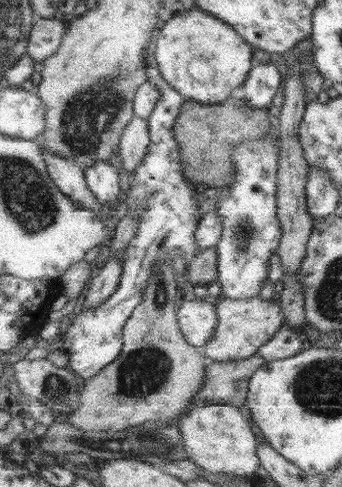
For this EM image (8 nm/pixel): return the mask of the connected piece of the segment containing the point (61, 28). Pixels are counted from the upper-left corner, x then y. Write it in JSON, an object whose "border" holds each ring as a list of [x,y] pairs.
{"border":[[[37,16],[35,28],[32,29],[32,34],[27,44],[27,53],[35,61],[45,61],[53,54],[56,54],[66,31],[64,20]]]}

